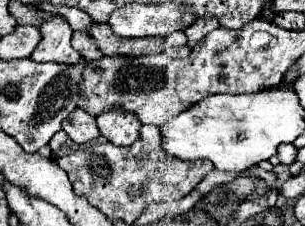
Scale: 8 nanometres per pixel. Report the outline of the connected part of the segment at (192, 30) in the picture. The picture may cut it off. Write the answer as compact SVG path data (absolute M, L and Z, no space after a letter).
M208 17L208 19L198 19L192 27L186 29L186 35L188 35L188 47L194 47L202 37L206 37L210 31L218 29L220 23L218 19L214 17Z

